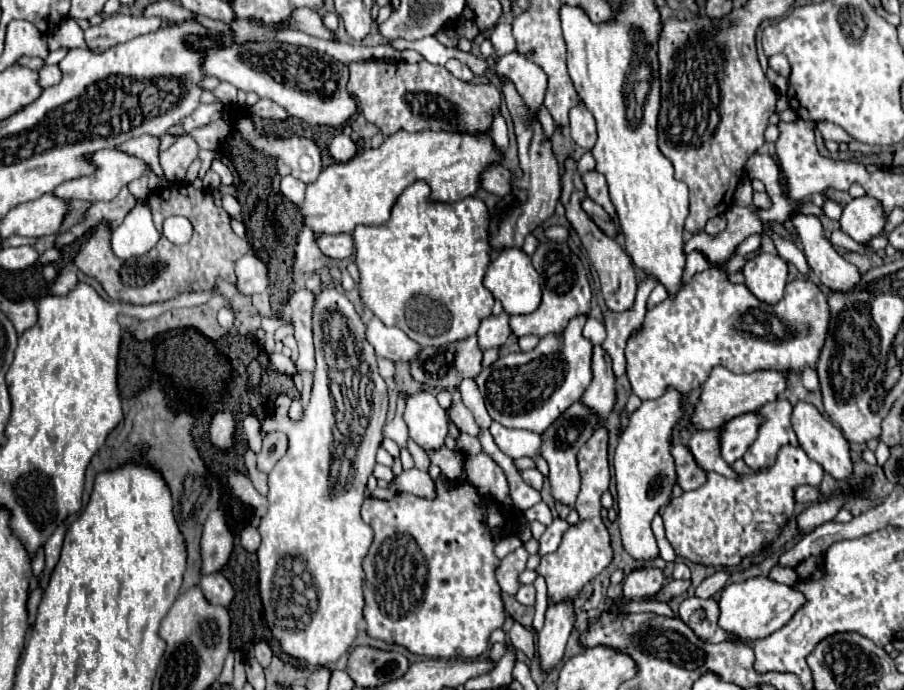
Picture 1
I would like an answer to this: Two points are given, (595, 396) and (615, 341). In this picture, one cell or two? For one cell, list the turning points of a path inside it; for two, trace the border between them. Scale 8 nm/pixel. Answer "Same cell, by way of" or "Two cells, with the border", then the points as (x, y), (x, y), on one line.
Two cells, with the border (602, 345), (602, 348), (607, 352), (607, 357), (611, 358), (611, 365), (614, 371), (615, 380)

